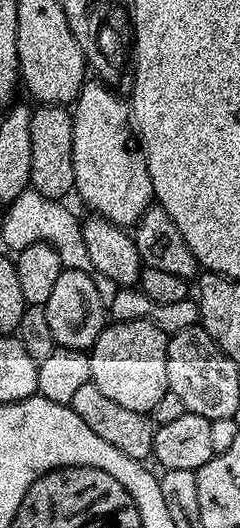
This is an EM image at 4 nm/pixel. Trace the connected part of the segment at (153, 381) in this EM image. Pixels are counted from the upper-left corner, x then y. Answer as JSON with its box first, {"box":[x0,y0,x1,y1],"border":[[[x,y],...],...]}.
{"box":[88,319,169,413],"border":[[[149,319],[111,322],[106,325],[88,351],[90,357],[90,382],[112,401],[124,405],[124,409],[136,409],[153,413],[160,397],[169,391],[168,357],[166,356],[165,331]]]}

